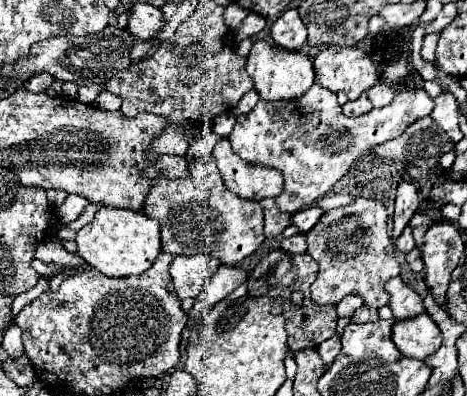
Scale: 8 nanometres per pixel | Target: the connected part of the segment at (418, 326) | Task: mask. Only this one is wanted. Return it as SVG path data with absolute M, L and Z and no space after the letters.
M421 313L415 319L395 321L391 339L405 357L413 359L425 359L441 345L439 327L427 317L427 313Z

